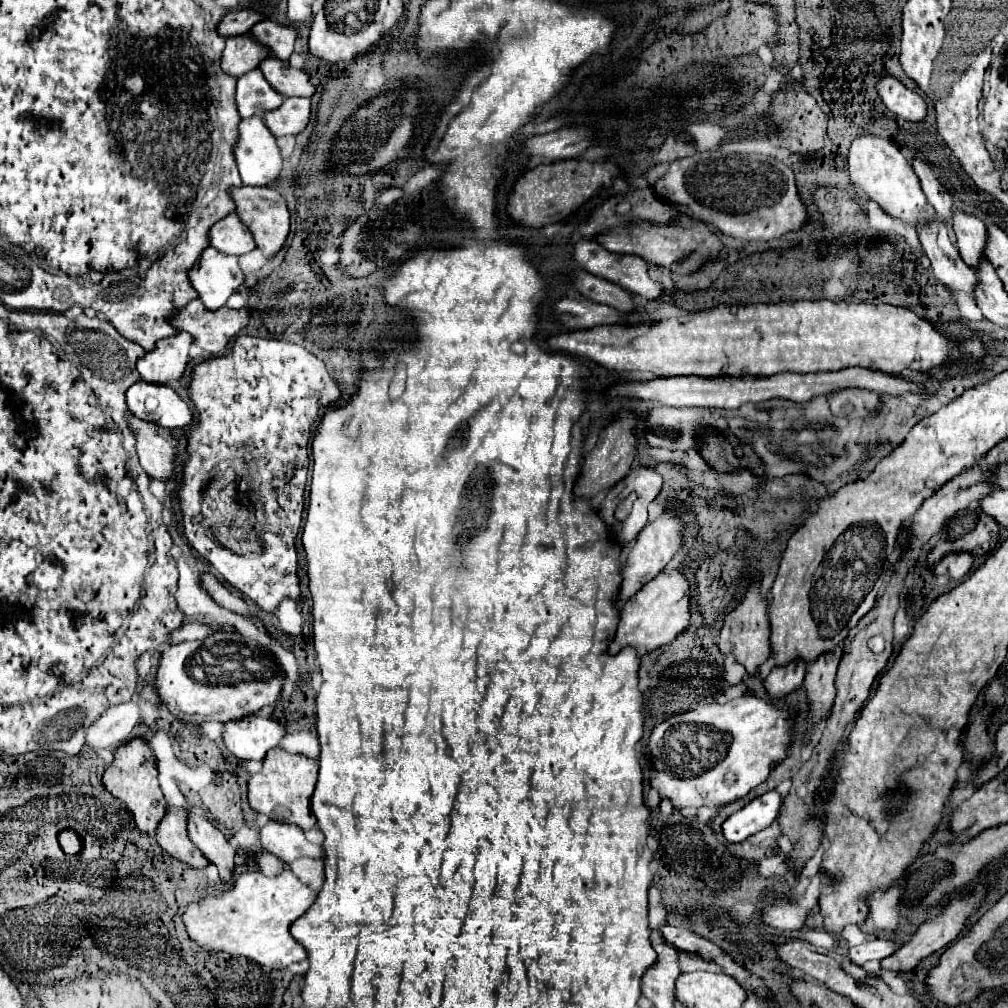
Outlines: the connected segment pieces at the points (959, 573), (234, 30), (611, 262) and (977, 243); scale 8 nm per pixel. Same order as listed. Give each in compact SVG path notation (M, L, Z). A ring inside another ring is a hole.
M952 552L952 554L946 554L934 566L934 572L936 574L950 574L954 580L960 580L962 576L968 574L970 566L972 566L972 554L968 554L968 552Z
M232 10L224 14L220 26L216 26L216 32L222 38L232 38L234 34L248 34L248 30L260 20L264 20L264 16L254 10Z
M580 242L574 256L590 274L606 278L628 292L646 296L650 300L662 296L662 288L648 278L648 262L644 262L640 256L608 252L596 242Z
M954 210L952 216L952 230L956 234L956 246L962 256L962 260L976 268L978 258L984 250L986 240L986 224L980 218L974 218L970 214L964 214L960 210Z

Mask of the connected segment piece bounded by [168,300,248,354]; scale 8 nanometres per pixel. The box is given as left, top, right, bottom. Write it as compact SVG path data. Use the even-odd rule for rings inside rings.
M192 300L184 310L172 314L168 322L172 322L176 330L192 334L194 344L208 354L220 354L226 342L248 324L248 310L226 306L220 310L208 310L200 300Z

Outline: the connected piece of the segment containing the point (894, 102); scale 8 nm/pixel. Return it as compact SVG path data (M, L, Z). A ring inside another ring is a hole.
M882 78L878 82L878 94L882 102L892 110L896 116L910 120L910 122L920 122L928 114L928 104L924 98L906 86L902 86L896 78Z

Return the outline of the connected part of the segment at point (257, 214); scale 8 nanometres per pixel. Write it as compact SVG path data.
M240 186L240 188L232 188L228 194L232 196L232 200L236 204L238 218L252 232L256 248L266 258L272 258L282 248L282 244L288 236L288 230L290 230L290 214L288 214L284 198L274 188L264 188L264 186Z

